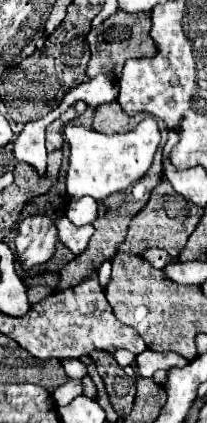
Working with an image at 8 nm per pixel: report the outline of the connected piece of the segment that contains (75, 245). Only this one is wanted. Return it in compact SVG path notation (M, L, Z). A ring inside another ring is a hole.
M60 217L56 221L56 227L58 227L58 239L74 253L74 255L80 255L86 247L88 247L88 241L94 233L94 227L92 225L84 225L84 227L76 227L68 217Z

